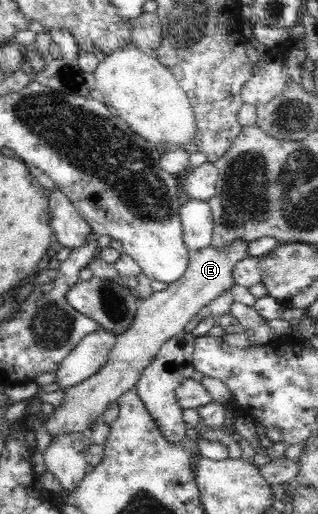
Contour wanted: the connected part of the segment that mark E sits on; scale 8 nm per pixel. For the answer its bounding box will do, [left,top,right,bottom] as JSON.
[42,240,249,436]

